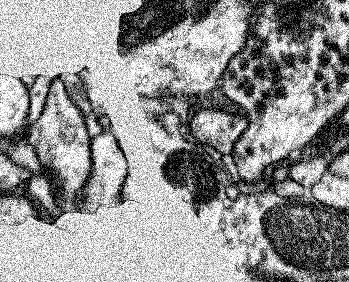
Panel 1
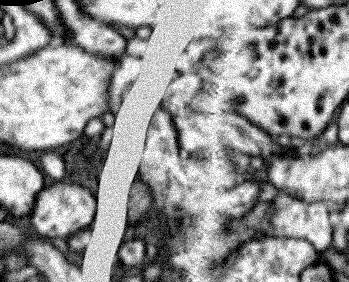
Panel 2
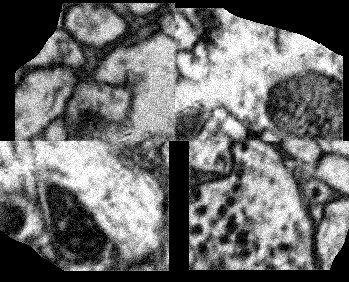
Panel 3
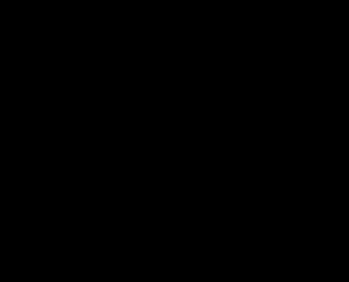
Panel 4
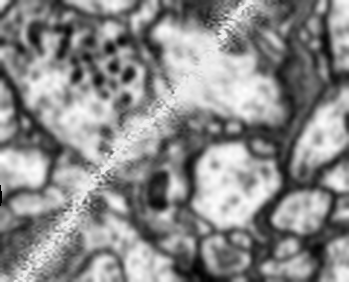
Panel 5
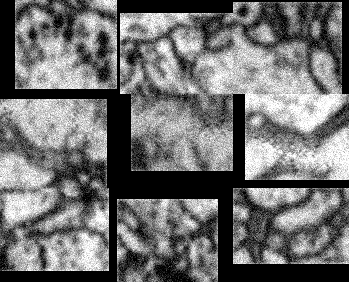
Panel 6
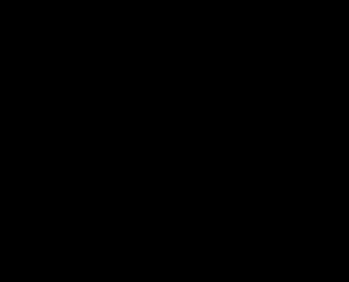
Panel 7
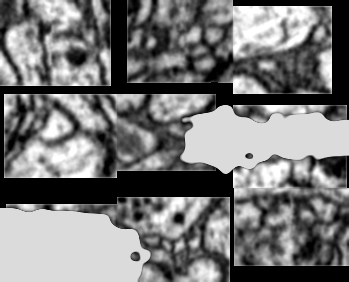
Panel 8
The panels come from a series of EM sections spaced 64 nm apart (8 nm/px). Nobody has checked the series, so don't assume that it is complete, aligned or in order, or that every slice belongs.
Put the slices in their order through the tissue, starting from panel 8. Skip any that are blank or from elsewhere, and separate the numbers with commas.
8, 2, 6, 5, 3, 1

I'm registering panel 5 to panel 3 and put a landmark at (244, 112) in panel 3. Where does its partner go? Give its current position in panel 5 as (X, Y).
(106, 218)

